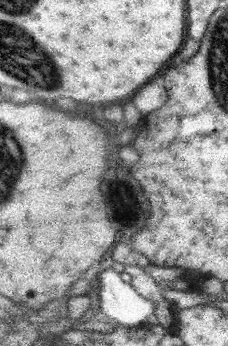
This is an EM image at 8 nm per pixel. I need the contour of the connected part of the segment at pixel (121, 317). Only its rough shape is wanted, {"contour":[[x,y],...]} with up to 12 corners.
{"contour":[[112,268],[100,270],[101,311],[109,321],[146,326],[154,302]]}

